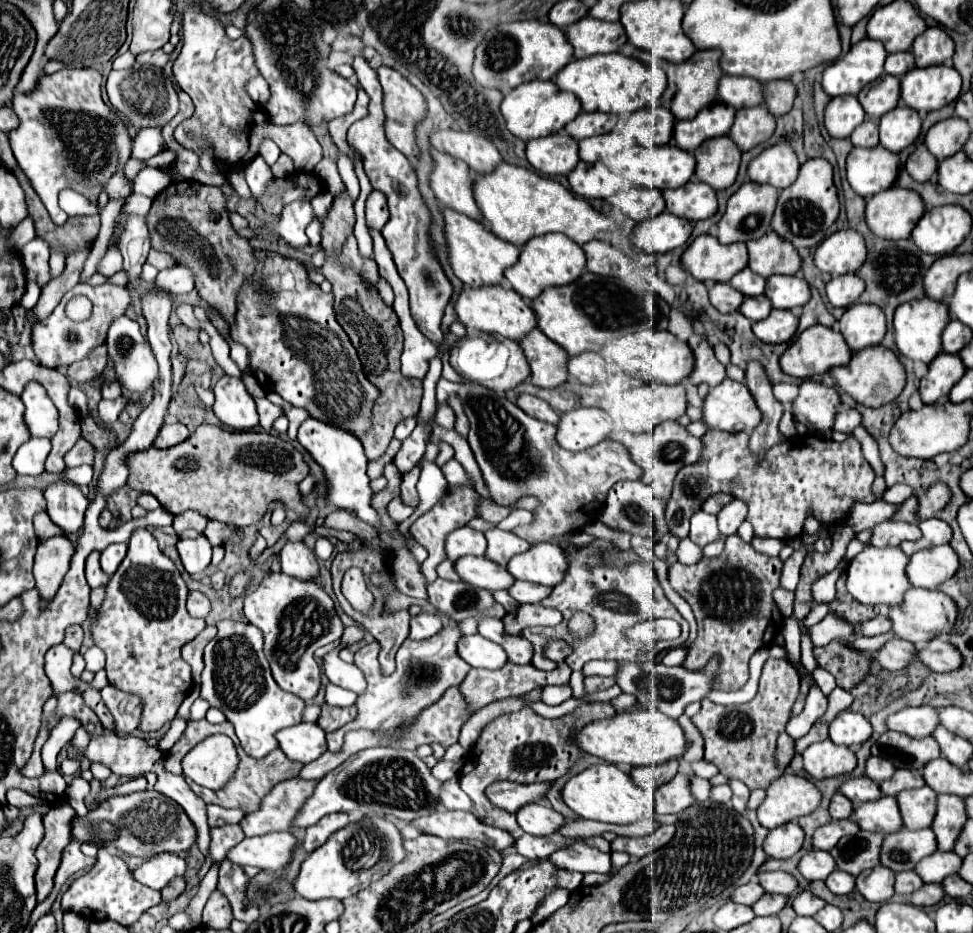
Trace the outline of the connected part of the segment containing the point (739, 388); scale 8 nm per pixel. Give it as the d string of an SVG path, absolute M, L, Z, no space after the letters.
M729 378L709 390L703 410L703 420L707 426L711 430L725 432L751 432L763 418L747 386Z

